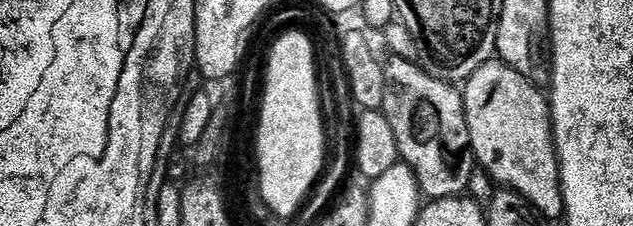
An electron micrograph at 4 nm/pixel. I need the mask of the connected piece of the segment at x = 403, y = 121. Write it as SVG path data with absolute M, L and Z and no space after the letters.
M391 57L386 60L385 66L387 88L382 112L389 125L393 125L393 137L397 137L400 160L408 163L413 169L413 173L419 178L419 190L428 200L454 199L462 196L467 191L470 175L477 167L475 155L471 152L469 125L465 117L462 94L452 84L434 79L418 62L410 59Z

